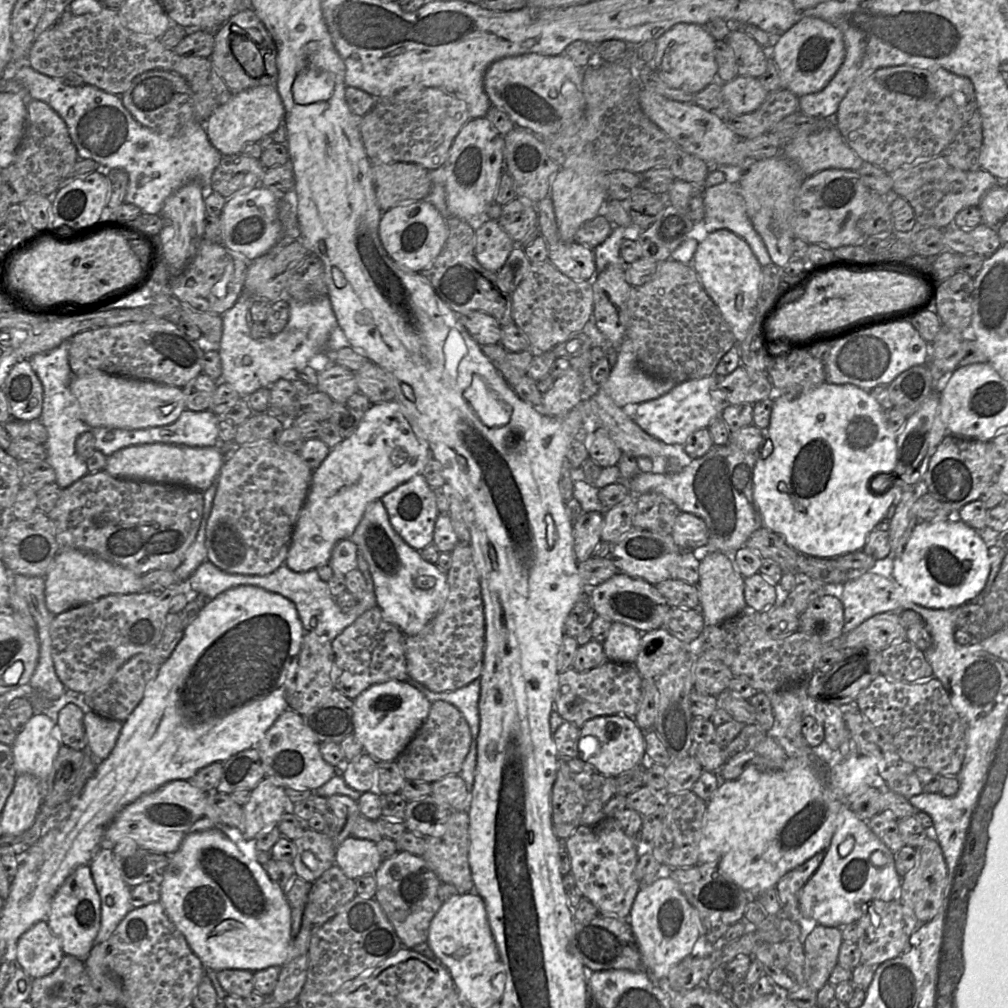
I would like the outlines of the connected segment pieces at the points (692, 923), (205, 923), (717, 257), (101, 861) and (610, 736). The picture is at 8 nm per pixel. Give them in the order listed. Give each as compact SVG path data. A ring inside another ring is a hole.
M660 877L652 884L639 889L628 921L637 940L644 971L656 983L664 980L674 965L691 955L701 935L697 911L689 904L677 883L670 877Z
M210 829L188 834L181 842L178 850L172 855L167 856L169 856L169 864L163 877L157 880L160 883L159 901L168 918L182 933L190 949L200 959L206 970L218 972L224 969L239 969L256 972L272 966L282 967L293 958L293 940L291 936L292 908L285 896L285 890L281 889L270 879L263 865L258 863L255 859L250 859L222 830Z
M727 229L709 233L698 245L692 267L708 296L719 308L731 328L736 344L744 341L756 321L756 306L761 288L762 266L748 243Z
M102 843L89 866L101 902L100 929L94 940L96 945L106 941L132 909L132 888L122 880L114 862L111 846Z
M620 715L598 716L580 727L579 757L604 776L617 777L646 763L645 734L634 719Z

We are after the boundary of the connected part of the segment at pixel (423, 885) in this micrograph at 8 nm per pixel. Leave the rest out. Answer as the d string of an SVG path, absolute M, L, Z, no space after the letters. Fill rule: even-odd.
M399 851L382 861L374 877L374 898L394 927L402 946L412 949L420 943L427 942L431 920L443 904L438 897L441 881L429 864L421 856Z

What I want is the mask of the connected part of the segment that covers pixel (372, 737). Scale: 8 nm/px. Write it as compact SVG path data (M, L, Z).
M392 679L374 684L353 700L353 733L364 752L377 761L396 761L428 717L431 704L423 693L405 681Z

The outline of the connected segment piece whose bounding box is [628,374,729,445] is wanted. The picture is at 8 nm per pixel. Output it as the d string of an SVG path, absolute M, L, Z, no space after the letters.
M715 374L677 384L667 394L645 401L628 409L629 416L647 434L666 444L684 445L695 431L708 428L711 422L720 416L725 405L712 397L719 378Z

